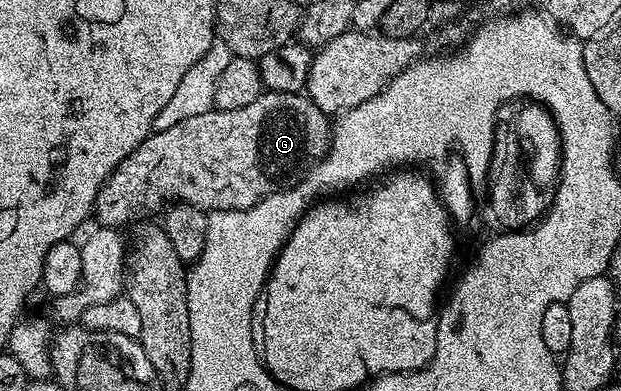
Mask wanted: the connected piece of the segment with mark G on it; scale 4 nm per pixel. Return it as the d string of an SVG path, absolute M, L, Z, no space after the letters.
M265 90L254 101L250 101L250 105L242 105L242 109L211 109L196 117L187 117L170 129L153 130L144 138L142 145L130 153L130 157L112 170L102 189L98 189L92 215L101 227L124 229L128 221L142 211L159 212L167 203L189 203L205 213L241 211L281 190L309 165L323 159L329 146L329 116L318 109L318 105L314 105L307 94Z

